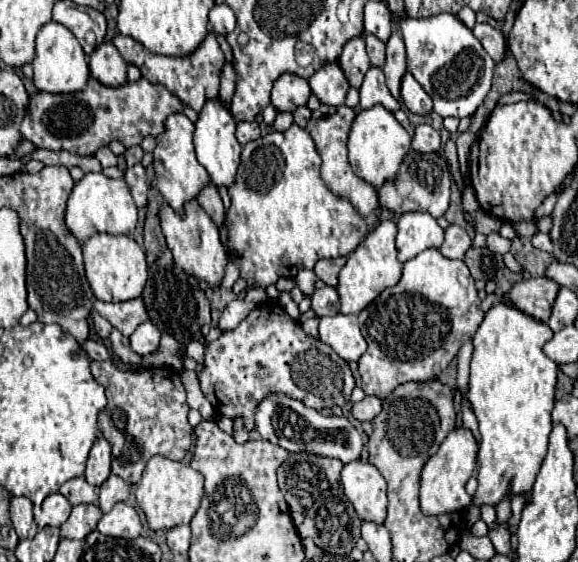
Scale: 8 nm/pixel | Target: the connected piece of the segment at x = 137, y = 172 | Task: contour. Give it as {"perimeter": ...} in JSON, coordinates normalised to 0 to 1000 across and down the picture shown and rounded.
{"perimeter":[[[235,292],[235,295],[221,299],[221,302],[218,302],[215,320],[221,324],[221,335],[225,335],[228,349],[232,349],[235,367],[239,367],[239,370],[253,367],[253,338],[256,338],[256,335],[253,335],[253,310],[249,310],[249,295],[246,295],[246,292]]]}

